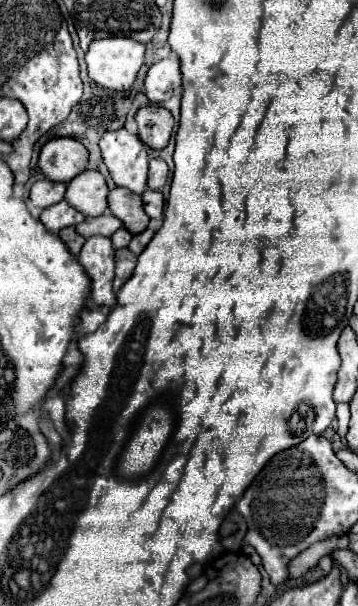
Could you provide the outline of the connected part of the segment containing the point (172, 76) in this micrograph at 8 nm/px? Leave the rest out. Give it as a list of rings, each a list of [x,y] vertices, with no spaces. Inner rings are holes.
[[[175,54],[153,64],[145,76],[145,94],[155,104],[165,102],[171,90],[177,86],[181,86],[181,70]]]

